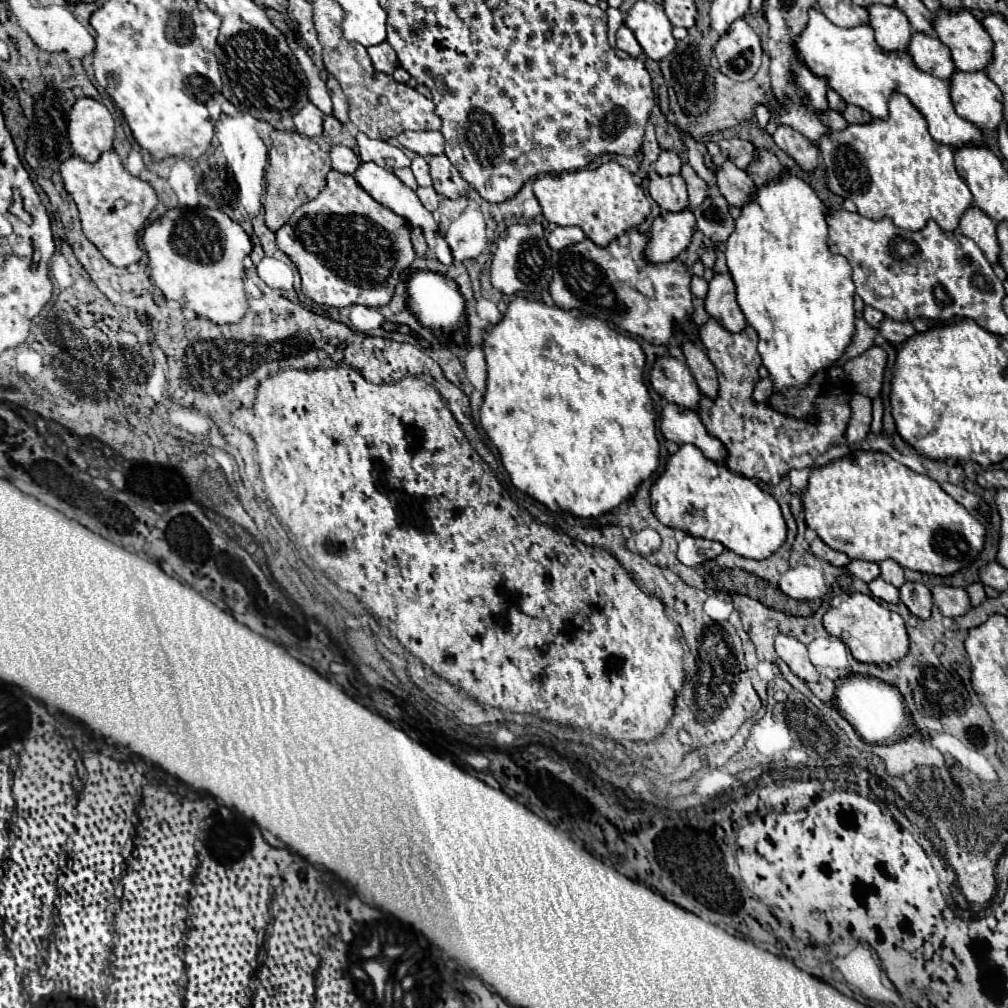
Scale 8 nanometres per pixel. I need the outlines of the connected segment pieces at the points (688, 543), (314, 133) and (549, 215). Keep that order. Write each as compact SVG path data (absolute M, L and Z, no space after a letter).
M686 536L678 544L678 560L684 566L698 566L706 560L714 560L724 552L724 546L714 540L706 538L696 538L696 536Z
M312 102L306 104L294 116L296 130L308 138L322 138L322 122L324 122L324 114Z
M606 162L606 164L600 164L598 168L594 170L574 170L574 172L560 172L560 174L542 174L534 180L534 194L542 206L542 212L544 212L544 218L550 222L550 224L556 224L556 226L578 226L582 228L582 232L600 248L608 246L614 238L622 236L626 230L630 228L636 228L640 226L646 216L650 214L650 202L646 198L646 192L642 190L642 186L638 186L634 182L634 176L622 168L620 164L616 162Z

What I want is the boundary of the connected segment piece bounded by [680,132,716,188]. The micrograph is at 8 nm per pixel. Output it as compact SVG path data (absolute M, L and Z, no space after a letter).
M680 132L680 138L686 146L686 152L688 152L688 162L690 166L696 170L696 174L700 178L704 178L712 188L714 188L714 176L712 176L712 170L710 170L710 154L706 150L706 146L702 142L698 142L696 138L692 138L688 132Z

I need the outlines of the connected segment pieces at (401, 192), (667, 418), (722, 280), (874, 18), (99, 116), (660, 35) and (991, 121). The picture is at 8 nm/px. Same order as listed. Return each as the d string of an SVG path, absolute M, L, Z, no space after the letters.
M360 162L360 166L356 168L354 172L354 180L380 204L384 204L386 208L392 208L392 212L404 216L412 226L420 226L424 236L426 236L426 242L428 242L428 248L430 248L430 254L440 260L444 266L450 266L452 264L452 250L448 248L448 244L444 244L444 238L442 234L438 234L438 222L434 220L434 216L420 204L418 196L410 190L410 188L404 188L404 184L400 184L400 180L396 180L394 172L374 164L374 162Z
M668 404L662 410L660 430L666 440L672 440L676 444L692 444L708 460L712 460L716 464L726 460L724 444L706 432L700 414L694 410L684 410L676 404Z
M716 274L710 280L710 290L704 300L704 308L710 318L714 318L728 332L742 332L746 328L744 314L736 304L734 282L728 274Z
M872 4L868 8L868 14L870 14L870 26L876 32L876 42L882 50L894 52L908 48L912 26L904 12L900 12L896 6Z
M78 98L68 116L68 138L76 156L96 162L102 152L112 150L114 118L94 98Z
M636 2L628 12L626 24L634 32L644 54L652 60L666 58L676 46L672 24L660 4Z
M956 72L950 78L952 102L964 120L996 130L1002 122L1002 92L986 72Z

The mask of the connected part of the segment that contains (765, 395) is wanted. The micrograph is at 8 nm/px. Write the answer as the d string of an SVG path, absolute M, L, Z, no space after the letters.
M768 378L758 380L756 386L754 386L754 396L752 396L752 400L754 400L754 402L766 402L770 396L772 396L772 382L770 382Z

